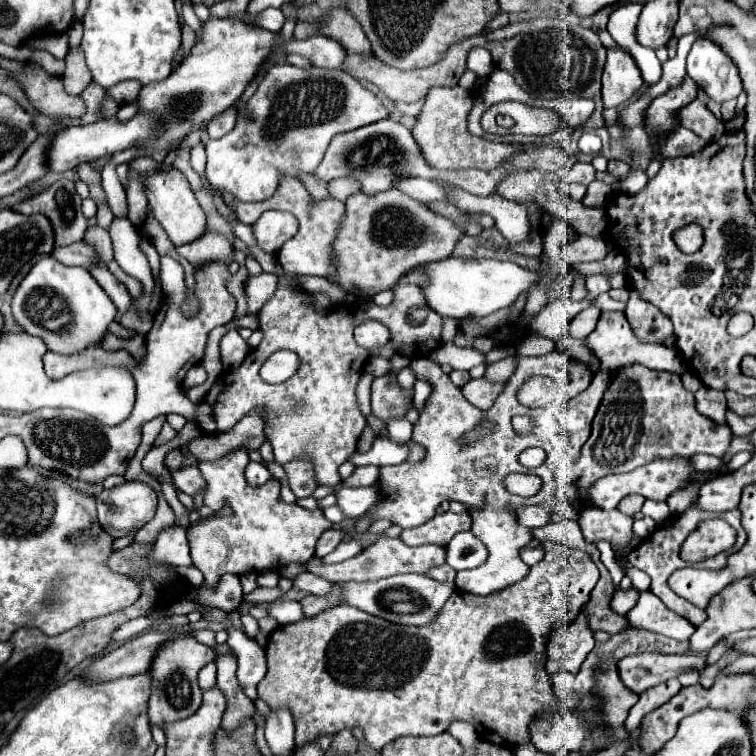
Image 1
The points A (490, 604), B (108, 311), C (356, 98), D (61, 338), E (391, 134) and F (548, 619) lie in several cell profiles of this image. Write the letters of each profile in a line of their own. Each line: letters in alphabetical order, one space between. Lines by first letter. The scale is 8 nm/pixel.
A F
B D
C
E

